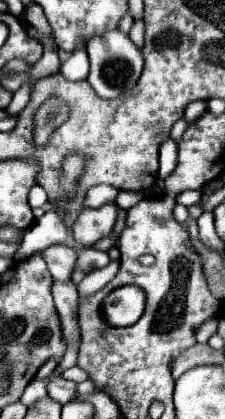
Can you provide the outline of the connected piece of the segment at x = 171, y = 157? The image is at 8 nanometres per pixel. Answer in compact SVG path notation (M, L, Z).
M166 139L160 145L160 167L158 167L158 179L166 179L174 167L176 167L176 141L174 139Z

